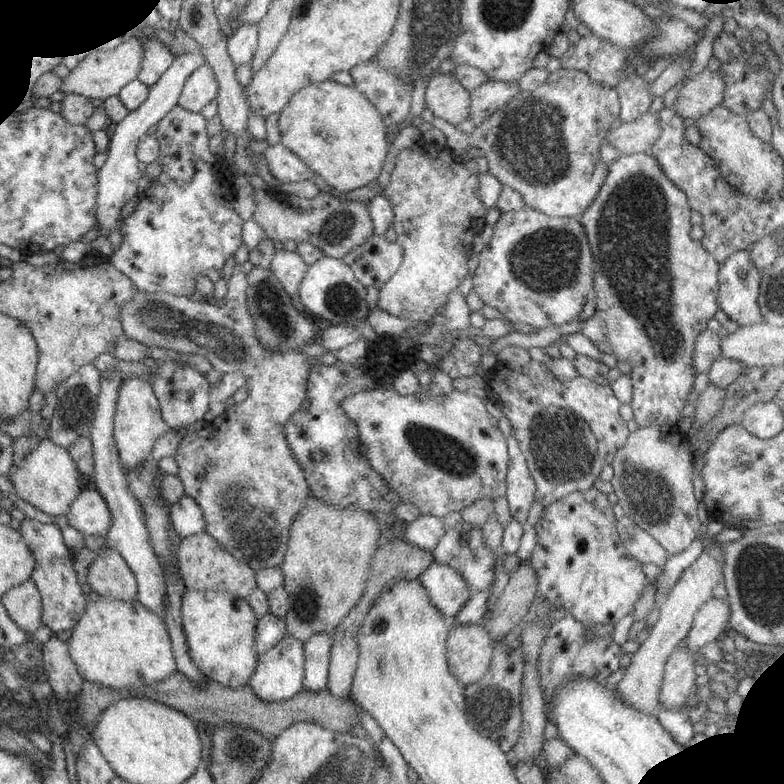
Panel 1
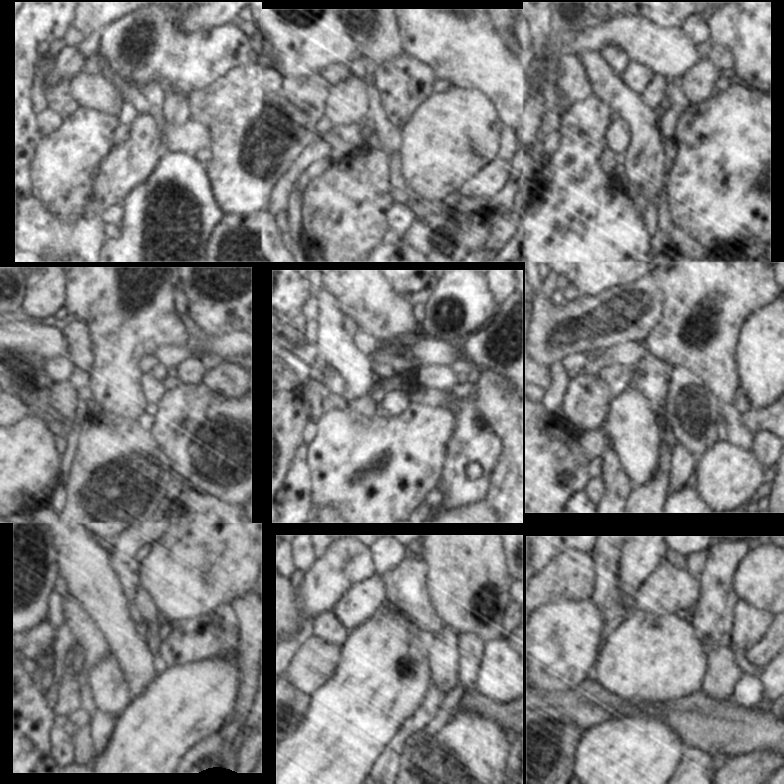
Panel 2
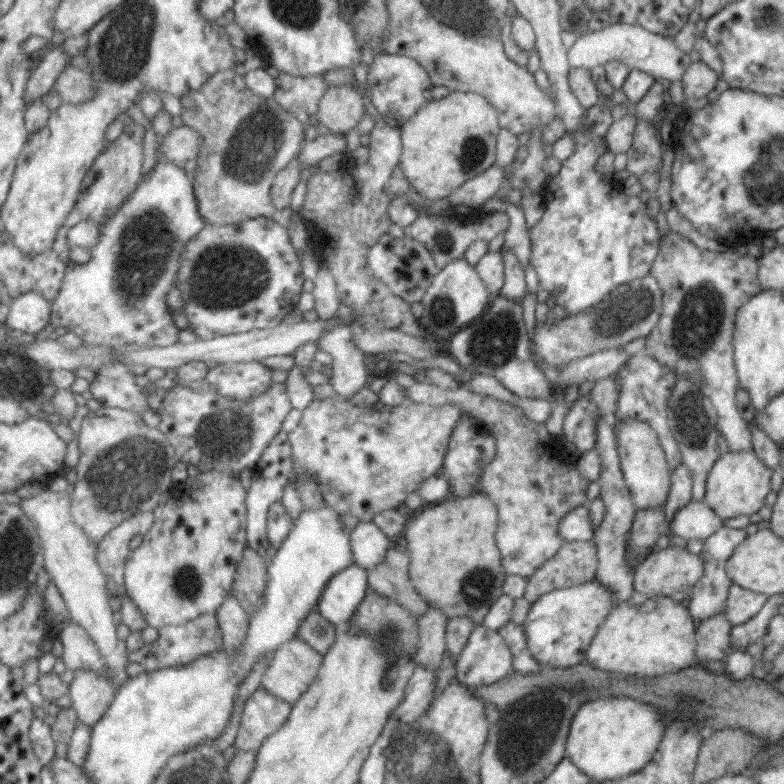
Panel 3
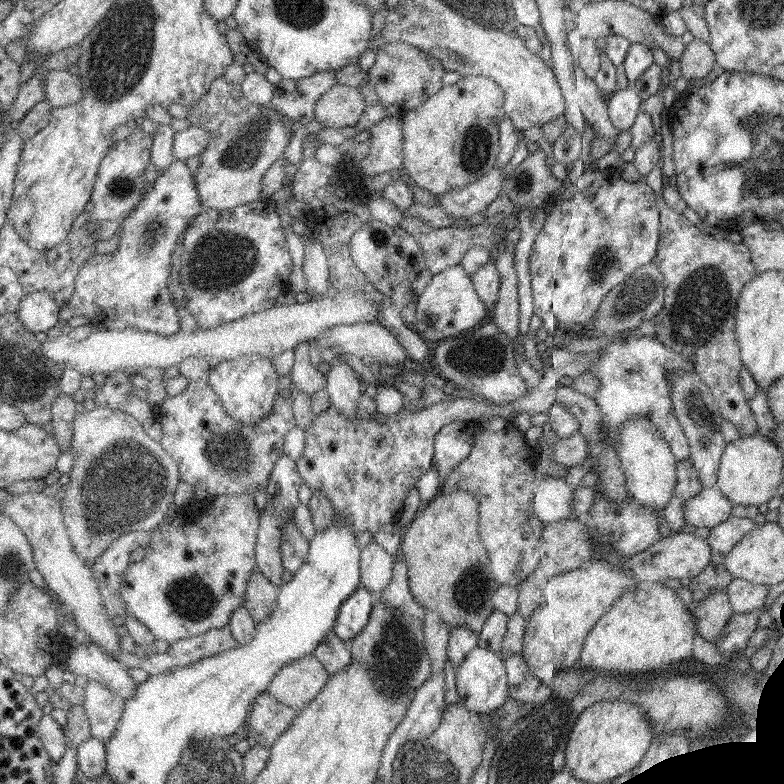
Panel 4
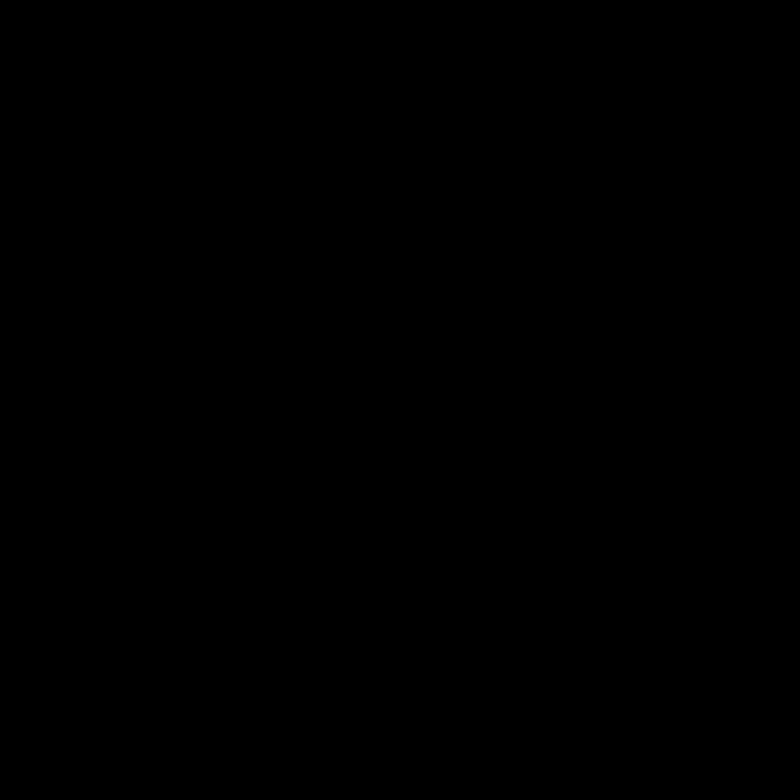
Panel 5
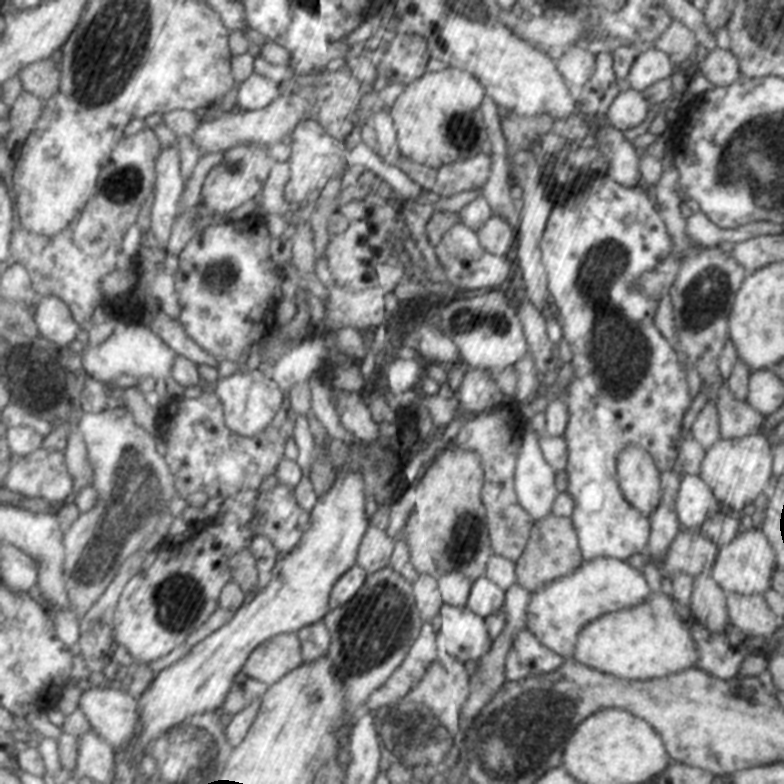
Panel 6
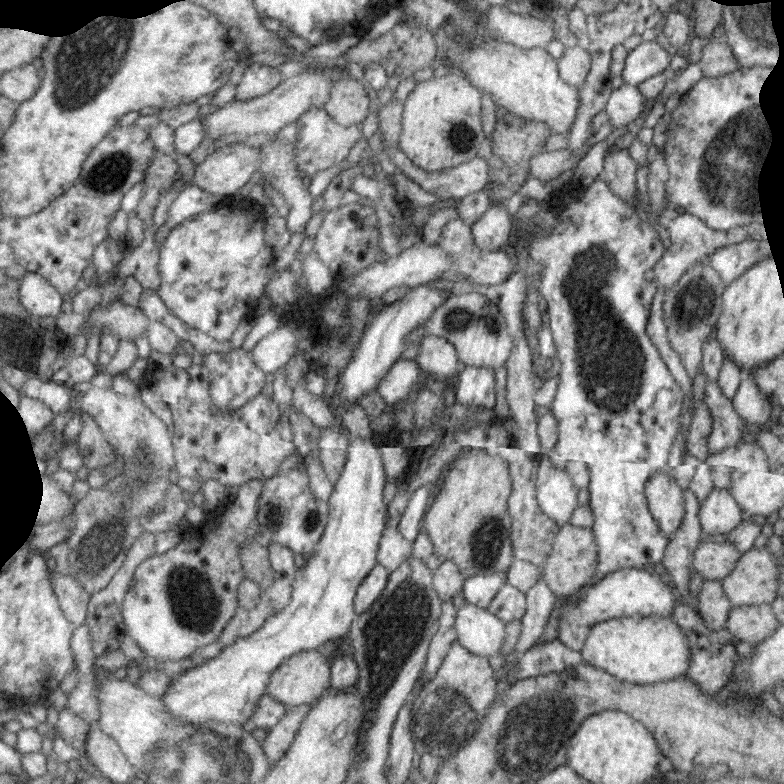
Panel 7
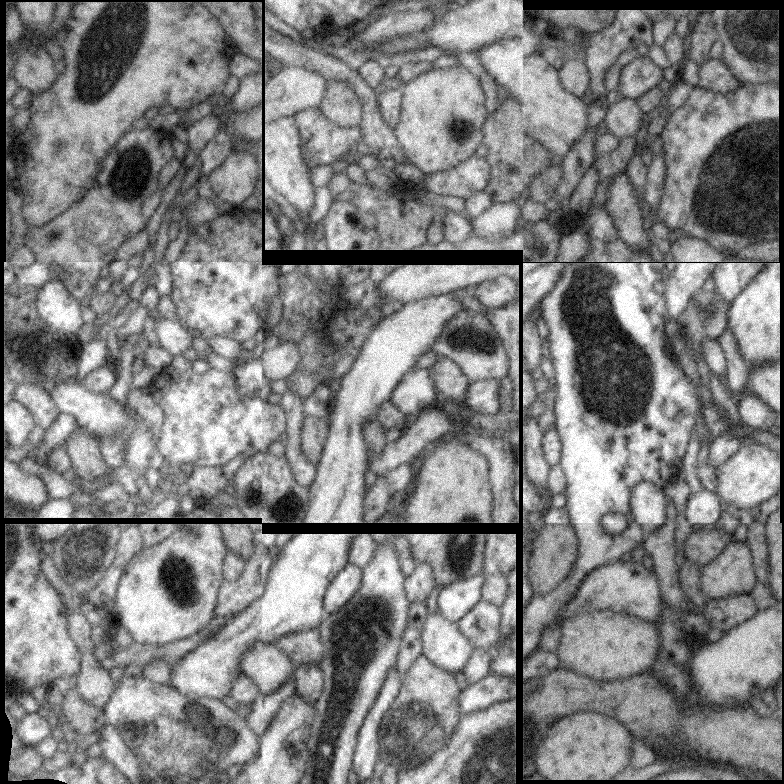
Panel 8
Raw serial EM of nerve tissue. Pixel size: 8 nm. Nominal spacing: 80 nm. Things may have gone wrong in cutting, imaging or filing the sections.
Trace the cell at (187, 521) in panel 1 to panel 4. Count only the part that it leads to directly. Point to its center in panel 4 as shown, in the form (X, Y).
(551, 497)

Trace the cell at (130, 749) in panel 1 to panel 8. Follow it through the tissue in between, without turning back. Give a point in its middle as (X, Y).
(584, 751)

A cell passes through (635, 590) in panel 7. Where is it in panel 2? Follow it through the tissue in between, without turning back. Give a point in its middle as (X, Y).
(561, 639)

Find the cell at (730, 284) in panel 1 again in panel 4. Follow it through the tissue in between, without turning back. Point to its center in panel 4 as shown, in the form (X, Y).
(39, 311)

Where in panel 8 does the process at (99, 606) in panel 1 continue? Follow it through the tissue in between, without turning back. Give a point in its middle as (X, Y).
(604, 645)

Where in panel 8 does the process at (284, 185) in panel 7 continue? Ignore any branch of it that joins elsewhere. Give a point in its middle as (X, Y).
(281, 159)

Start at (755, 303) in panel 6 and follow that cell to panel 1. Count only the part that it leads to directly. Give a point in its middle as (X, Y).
(0, 355)

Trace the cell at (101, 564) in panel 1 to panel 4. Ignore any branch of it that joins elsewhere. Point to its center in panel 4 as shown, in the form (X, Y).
(679, 556)

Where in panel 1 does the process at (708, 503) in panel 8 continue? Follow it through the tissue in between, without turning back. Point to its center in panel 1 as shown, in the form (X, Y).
(90, 515)

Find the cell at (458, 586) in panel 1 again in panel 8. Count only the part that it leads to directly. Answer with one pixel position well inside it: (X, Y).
(347, 583)

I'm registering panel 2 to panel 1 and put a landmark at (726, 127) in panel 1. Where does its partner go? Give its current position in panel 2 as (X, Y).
(79, 130)

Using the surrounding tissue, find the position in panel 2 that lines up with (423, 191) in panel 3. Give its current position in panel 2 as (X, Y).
(421, 188)

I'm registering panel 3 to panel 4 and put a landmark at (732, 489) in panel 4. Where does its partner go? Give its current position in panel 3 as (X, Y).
(724, 500)

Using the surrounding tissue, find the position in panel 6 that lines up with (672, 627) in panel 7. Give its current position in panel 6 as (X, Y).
(663, 618)

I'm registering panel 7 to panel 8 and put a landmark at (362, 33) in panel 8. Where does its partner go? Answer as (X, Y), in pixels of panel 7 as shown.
(368, 39)

